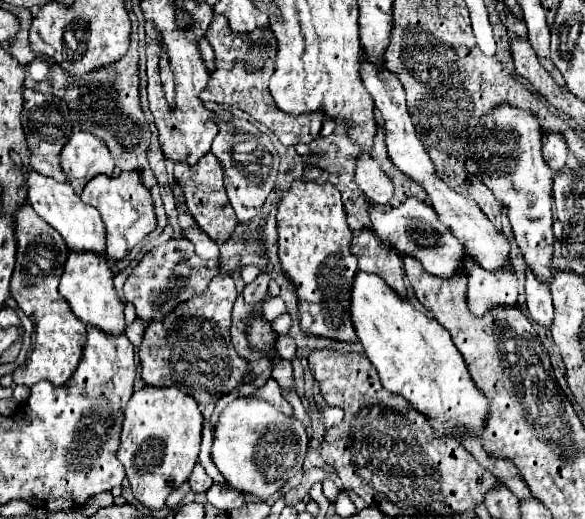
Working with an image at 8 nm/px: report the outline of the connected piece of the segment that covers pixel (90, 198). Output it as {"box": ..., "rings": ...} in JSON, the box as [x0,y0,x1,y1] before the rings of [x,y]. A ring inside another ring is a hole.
{"box":[81,171,157,259],"rings":[[[121,171],[119,177],[95,175],[85,185],[81,199],[87,205],[93,205],[101,213],[101,219],[107,229],[107,255],[111,259],[123,259],[157,225],[151,193],[141,183],[141,177],[137,171]]]}

